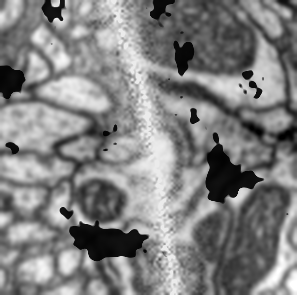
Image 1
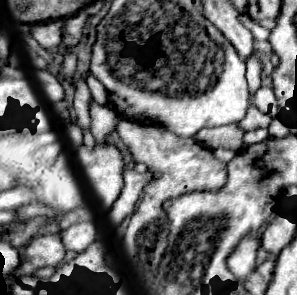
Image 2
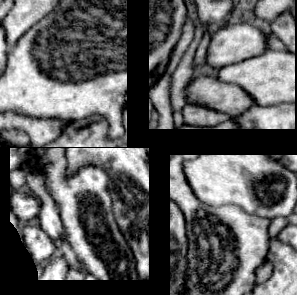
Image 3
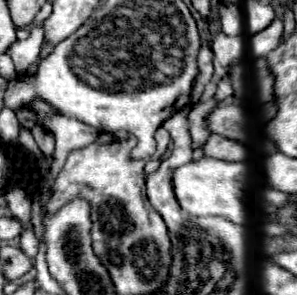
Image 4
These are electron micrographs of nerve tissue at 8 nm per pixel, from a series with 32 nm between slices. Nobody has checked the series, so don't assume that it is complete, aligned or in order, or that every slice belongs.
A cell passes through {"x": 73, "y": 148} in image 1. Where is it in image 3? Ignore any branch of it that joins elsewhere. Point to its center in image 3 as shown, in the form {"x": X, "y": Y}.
{"x": 227, "y": 98}

